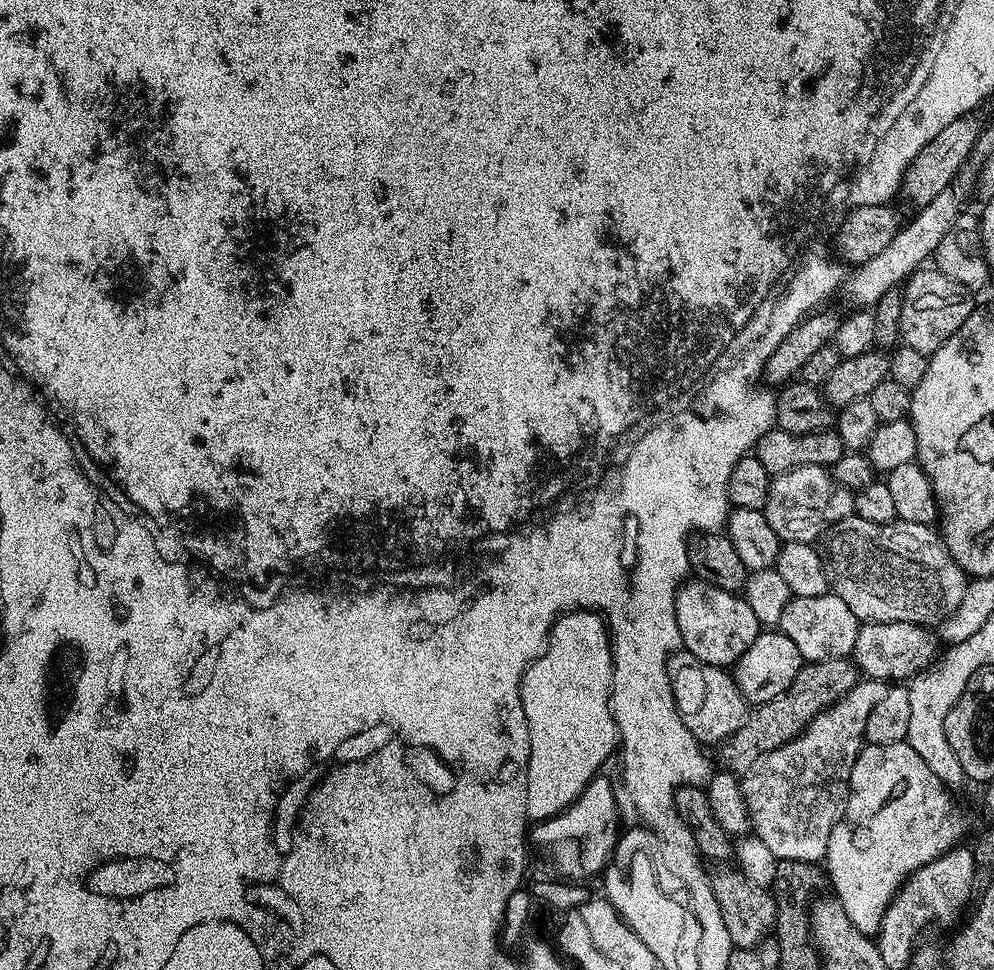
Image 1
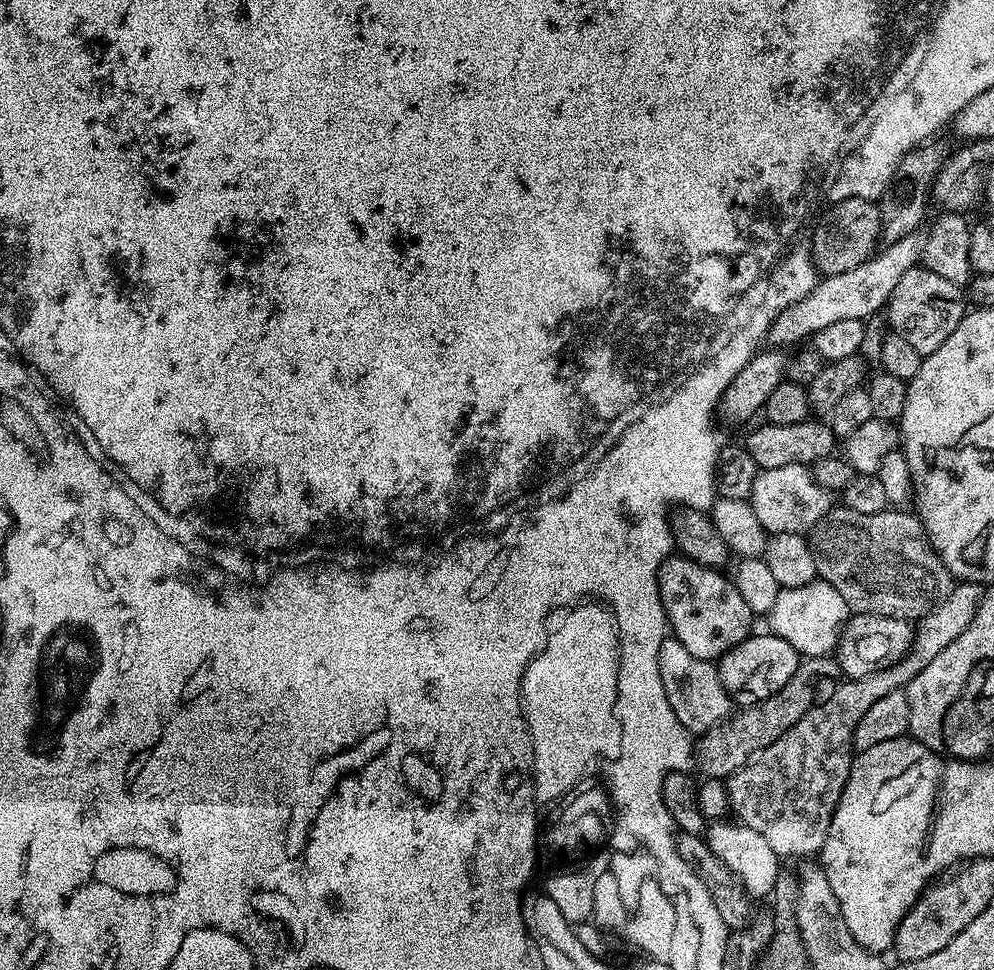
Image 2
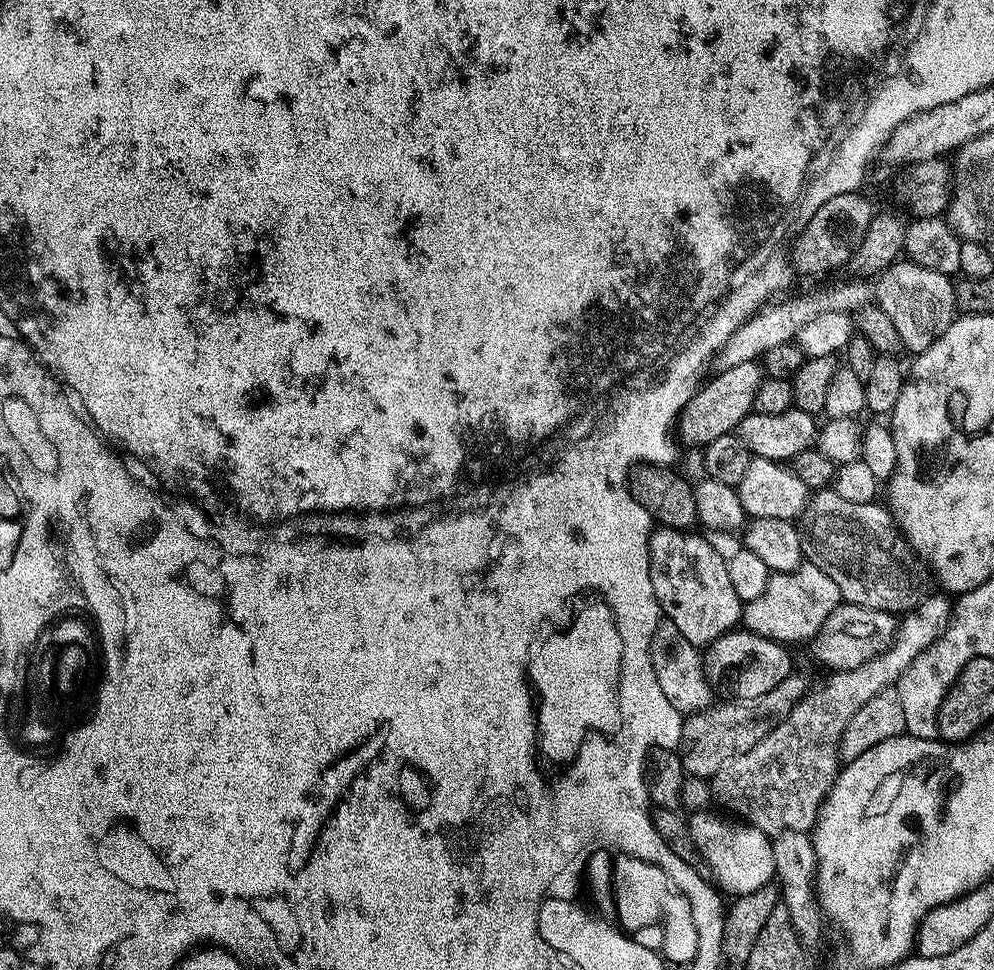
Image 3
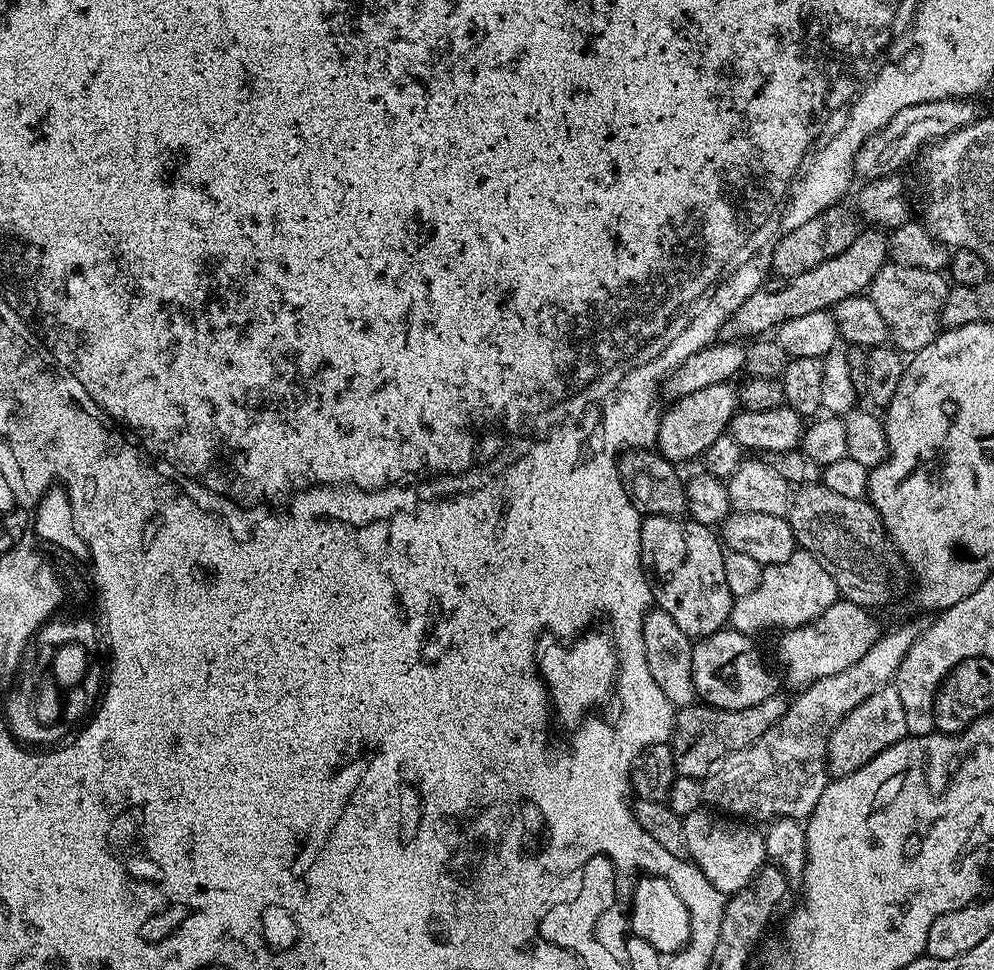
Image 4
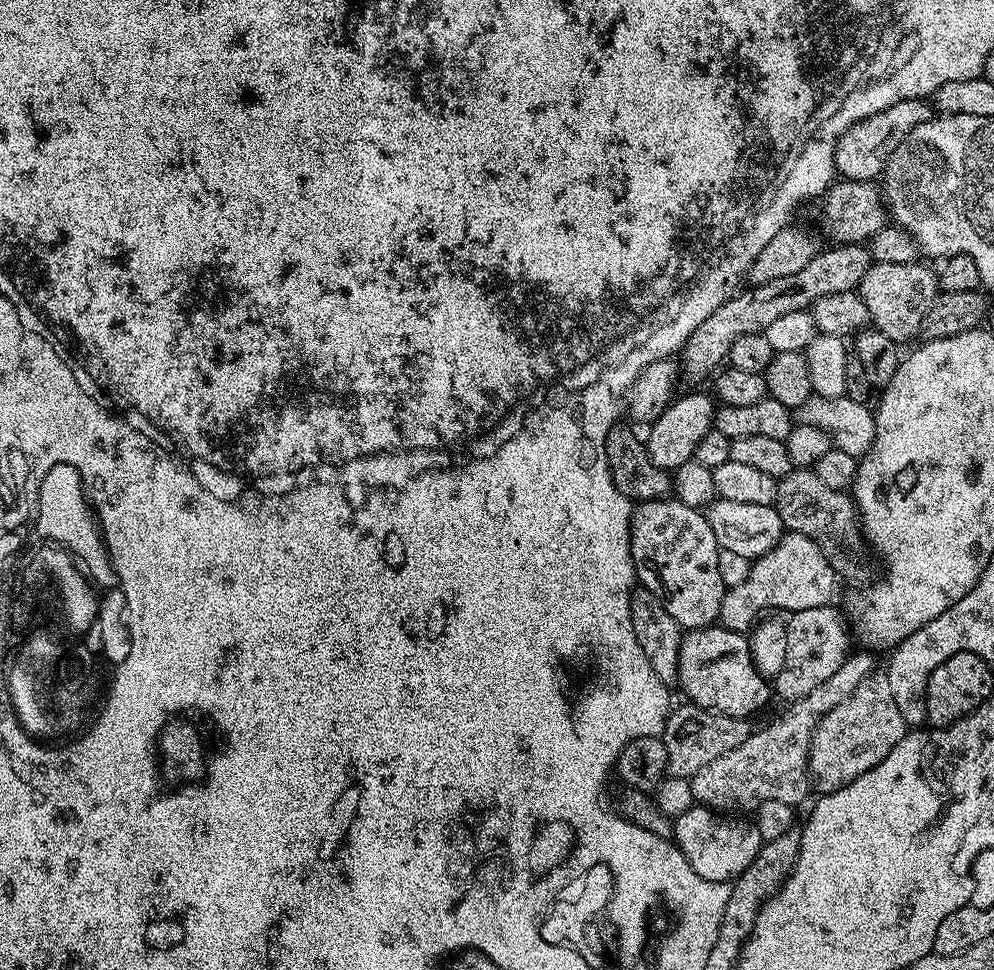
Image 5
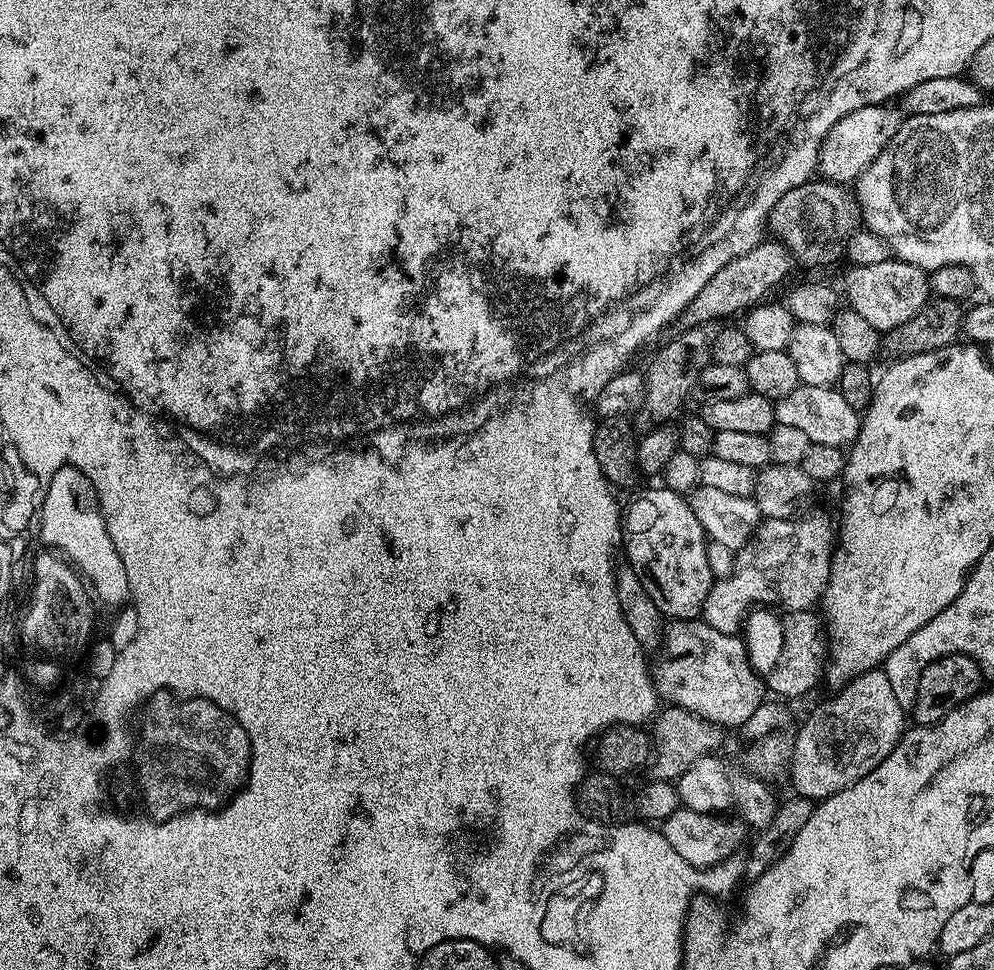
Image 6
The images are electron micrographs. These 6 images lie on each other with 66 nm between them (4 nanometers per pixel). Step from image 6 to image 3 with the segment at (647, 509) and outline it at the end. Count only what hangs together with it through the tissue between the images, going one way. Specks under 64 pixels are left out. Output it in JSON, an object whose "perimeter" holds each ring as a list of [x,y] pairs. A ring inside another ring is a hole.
{"perimeter":[[[657,527],[648,539],[648,557],[650,558],[650,582],[652,593],[660,604],[661,613],[667,623],[678,626],[682,638],[697,646],[707,646],[733,631],[742,620],[742,602],[738,594],[734,594],[734,586],[730,582],[728,562],[725,553],[720,553],[708,540],[679,528]]]}

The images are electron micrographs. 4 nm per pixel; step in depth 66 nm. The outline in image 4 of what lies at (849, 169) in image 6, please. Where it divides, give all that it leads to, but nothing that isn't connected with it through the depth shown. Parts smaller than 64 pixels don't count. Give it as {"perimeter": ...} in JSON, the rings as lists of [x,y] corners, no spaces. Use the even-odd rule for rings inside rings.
{"perimeter":[[[968,98],[954,100],[935,100],[934,102],[918,102],[918,106],[906,106],[906,110],[898,110],[882,130],[878,130],[858,150],[858,154],[852,159],[852,166],[857,177],[861,181],[877,180],[883,176],[891,176],[899,173],[900,167],[908,159],[915,157],[917,153],[928,147],[929,144],[945,140],[950,134],[962,130],[967,124],[977,119],[978,112]]]}

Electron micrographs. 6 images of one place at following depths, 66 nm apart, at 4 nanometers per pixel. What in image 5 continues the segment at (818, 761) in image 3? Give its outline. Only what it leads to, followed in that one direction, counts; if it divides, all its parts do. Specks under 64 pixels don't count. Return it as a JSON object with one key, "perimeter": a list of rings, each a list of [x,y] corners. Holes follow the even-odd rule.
{"perimeter":[[[868,650],[853,651],[844,664],[822,682],[822,686],[810,690],[806,698],[791,701],[781,716],[774,717],[765,728],[757,727],[742,746],[702,766],[698,774],[690,777],[693,801],[724,814],[740,814],[743,808],[755,809],[761,800],[799,806],[808,796],[808,784],[810,788],[808,751],[814,730],[823,716],[854,694],[856,687],[872,675],[877,667],[872,656],[875,655]]]}

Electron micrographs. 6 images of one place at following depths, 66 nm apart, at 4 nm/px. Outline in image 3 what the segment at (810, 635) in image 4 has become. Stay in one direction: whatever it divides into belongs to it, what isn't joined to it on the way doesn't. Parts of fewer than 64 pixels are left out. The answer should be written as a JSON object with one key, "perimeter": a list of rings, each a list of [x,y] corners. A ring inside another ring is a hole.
{"perimeter":[[[841,602],[834,614],[830,614],[820,633],[811,640],[810,649],[813,658],[827,670],[850,672],[882,655],[895,640],[897,631],[898,620],[893,613]]]}

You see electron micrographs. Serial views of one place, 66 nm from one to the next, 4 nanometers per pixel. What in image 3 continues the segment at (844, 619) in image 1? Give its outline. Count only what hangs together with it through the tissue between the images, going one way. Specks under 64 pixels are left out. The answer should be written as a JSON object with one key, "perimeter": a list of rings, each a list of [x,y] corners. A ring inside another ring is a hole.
{"perimeter":[[[804,562],[794,572],[769,575],[762,598],[749,600],[742,608],[742,624],[747,631],[767,640],[777,640],[785,646],[807,645],[822,630],[822,626],[841,604],[840,591],[818,566]]]}

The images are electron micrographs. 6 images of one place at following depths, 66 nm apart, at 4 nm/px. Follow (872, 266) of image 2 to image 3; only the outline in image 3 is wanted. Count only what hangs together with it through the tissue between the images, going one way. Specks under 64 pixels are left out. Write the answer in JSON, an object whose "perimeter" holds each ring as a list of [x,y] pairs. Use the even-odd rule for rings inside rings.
{"perimeter":[[[848,278],[845,284],[832,284],[821,292],[812,292],[809,296],[798,296],[794,300],[786,300],[782,304],[771,303],[763,310],[757,311],[741,323],[740,329],[728,339],[723,351],[718,354],[718,364],[721,369],[733,368],[742,362],[759,361],[765,352],[774,350],[776,346],[790,344],[806,326],[806,322],[814,322],[827,312],[846,312],[855,314],[867,304],[873,303],[874,288],[867,279]]]}

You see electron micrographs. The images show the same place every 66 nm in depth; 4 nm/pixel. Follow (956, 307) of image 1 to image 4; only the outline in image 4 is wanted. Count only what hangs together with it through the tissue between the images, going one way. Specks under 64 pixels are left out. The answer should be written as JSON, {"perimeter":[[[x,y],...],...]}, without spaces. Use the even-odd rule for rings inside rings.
{"perimeter":[[[889,262],[878,270],[878,274],[874,274],[874,282],[866,295],[872,299],[874,306],[878,306],[888,327],[891,343],[901,353],[915,354],[941,331],[940,311],[949,287],[949,281],[941,273]]]}

